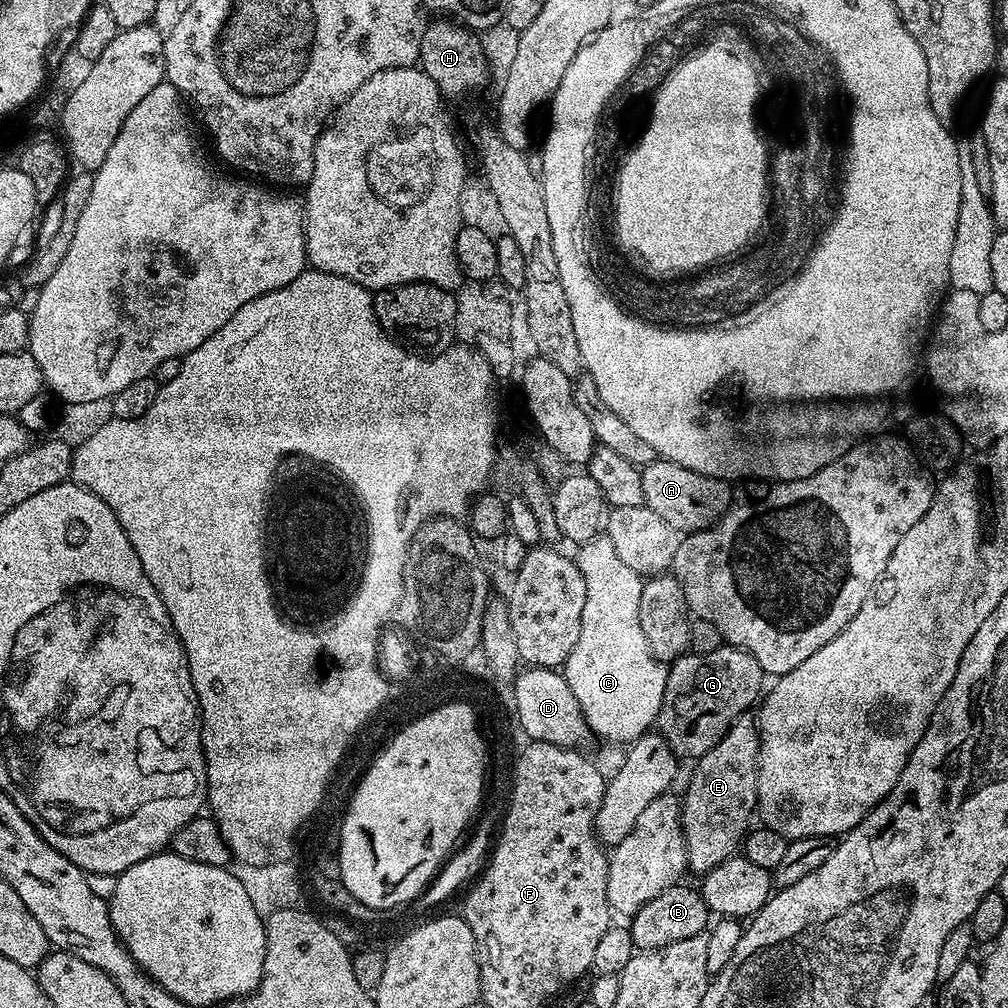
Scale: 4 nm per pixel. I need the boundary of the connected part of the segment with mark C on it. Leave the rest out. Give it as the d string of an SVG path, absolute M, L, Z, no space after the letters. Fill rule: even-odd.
M599 534L590 538L588 541L581 543L578 550L580 550L580 553L575 553L574 559L578 570L582 574L582 582L586 584L586 602L582 605L582 622L580 623L578 642L574 642L574 650L570 650L570 658L562 666L562 674L566 678L570 690L574 690L574 698L582 710L584 720L587 722L590 731L592 731L593 737L599 738L601 736L604 740L613 740L614 743L624 746L638 739L643 732L649 731L657 723L660 707L662 706L662 694L666 690L668 668L657 660L650 650L648 639L642 634L642 626L638 618L638 606L642 602L644 580L638 574L634 574L634 570L630 570L630 566L626 566L626 562L622 562L622 558L618 558L618 553L614 551L614 542L610 542L607 534Z

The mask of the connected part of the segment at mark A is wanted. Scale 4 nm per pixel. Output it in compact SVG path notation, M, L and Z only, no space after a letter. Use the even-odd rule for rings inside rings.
M654 459L640 468L640 485L644 502L654 514L658 514L670 526L674 526L681 534L701 532L703 528L711 528L733 503L734 495L728 489L729 481L718 476L698 474L694 470L686 470L686 466L678 466L678 462Z

